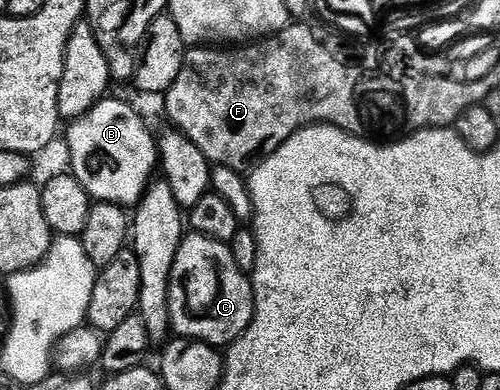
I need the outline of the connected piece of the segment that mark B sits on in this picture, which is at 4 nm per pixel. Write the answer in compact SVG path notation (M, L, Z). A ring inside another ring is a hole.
M104 97L89 113L69 124L66 147L74 158L69 170L90 194L91 200L134 205L146 194L146 188L152 181L150 159L154 161L159 158L158 143L155 136L150 136L145 121L128 104L110 98ZM90 159L115 159L115 163L110 163L107 167L90 167Z

